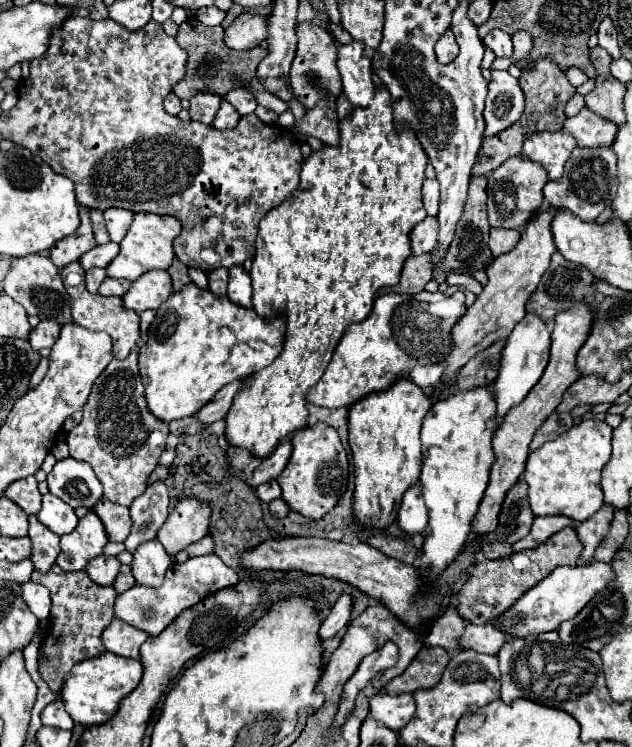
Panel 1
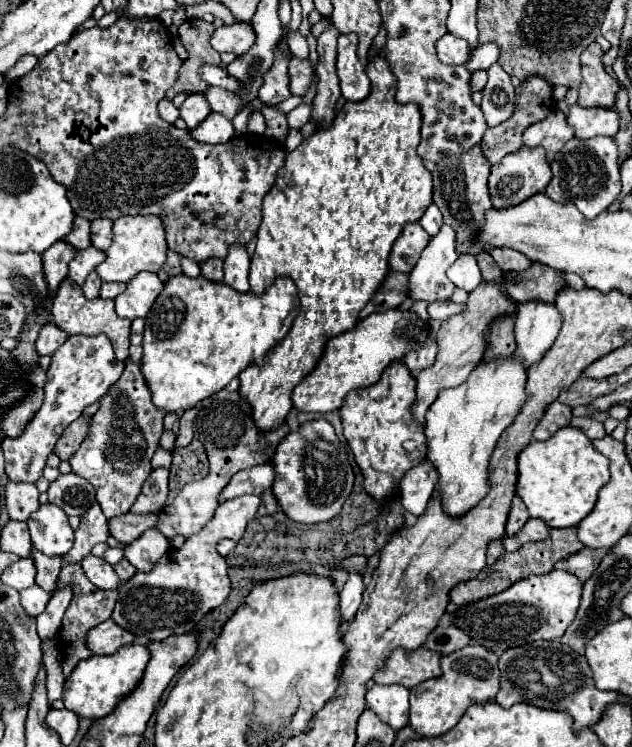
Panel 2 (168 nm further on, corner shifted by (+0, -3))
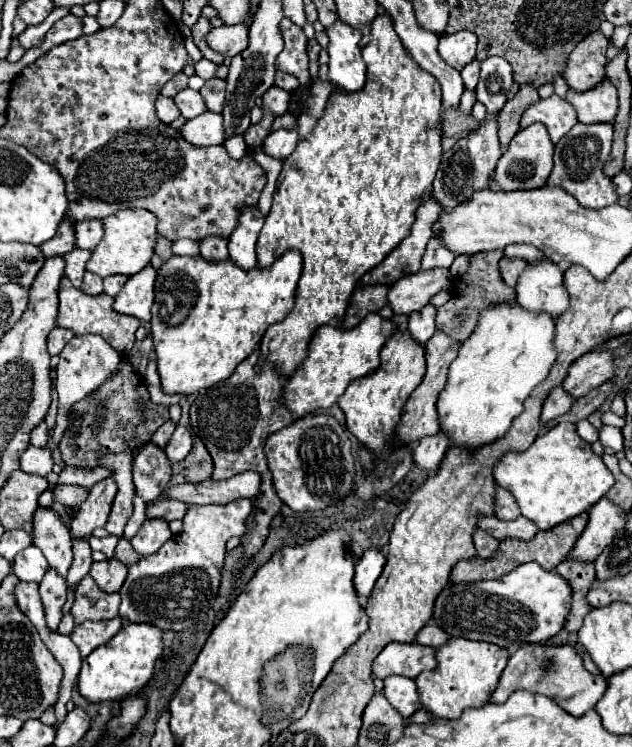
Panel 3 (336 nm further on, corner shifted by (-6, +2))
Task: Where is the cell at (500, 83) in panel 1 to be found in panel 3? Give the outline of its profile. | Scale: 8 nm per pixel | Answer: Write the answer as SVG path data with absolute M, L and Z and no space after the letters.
M488 57L482 61L476 97L480 103L486 105L490 115L498 113L506 105L512 83L512 67L506 59Z

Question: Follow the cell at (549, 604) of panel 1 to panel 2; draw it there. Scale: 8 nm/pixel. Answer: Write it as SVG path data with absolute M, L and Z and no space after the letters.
M552 570L544 576L526 576L504 592L474 600L464 608L452 612L452 624L472 636L472 644L480 644L494 654L502 654L508 648L532 642L532 640L556 640L572 624L580 606L582 582L564 570Z

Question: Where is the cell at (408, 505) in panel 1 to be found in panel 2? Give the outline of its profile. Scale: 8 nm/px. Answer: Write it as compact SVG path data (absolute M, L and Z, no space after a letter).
M426 458L420 466L408 470L400 482L402 492L402 504L406 512L412 516L420 516L428 504L428 500L434 494L434 488L438 484L438 472Z

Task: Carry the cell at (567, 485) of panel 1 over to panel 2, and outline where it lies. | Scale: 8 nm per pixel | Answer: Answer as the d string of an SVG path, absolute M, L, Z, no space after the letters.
M572 426L560 428L560 432L554 432L546 442L532 440L520 454L518 454L518 480L516 480L516 496L522 498L522 502L528 508L530 518L540 518L550 528L570 528L578 526L578 522L592 512L596 504L598 490L610 480L608 470L608 458L602 456L592 448L590 438Z

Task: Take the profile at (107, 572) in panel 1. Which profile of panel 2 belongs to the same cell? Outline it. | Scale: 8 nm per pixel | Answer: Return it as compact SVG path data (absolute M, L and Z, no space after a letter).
M86 556L86 558L80 562L80 566L84 568L88 580L90 580L94 586L98 586L98 588L102 588L102 590L114 590L114 588L120 586L120 578L116 576L114 568L112 568L108 562L104 562L102 558Z

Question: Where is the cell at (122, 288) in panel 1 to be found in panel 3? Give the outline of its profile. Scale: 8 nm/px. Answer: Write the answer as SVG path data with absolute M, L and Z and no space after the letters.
M112 275L112 277L106 277L106 279L104 279L104 293L110 295L110 297L116 297L118 291L124 287L126 281L128 281L128 277L124 277L124 275Z

